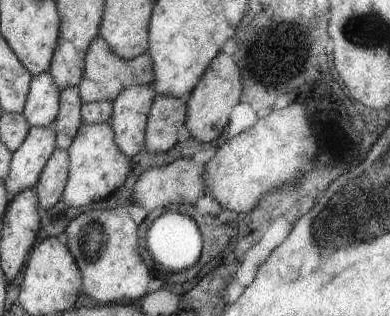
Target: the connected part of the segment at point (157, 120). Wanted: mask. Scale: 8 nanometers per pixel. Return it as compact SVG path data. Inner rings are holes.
M157 94L148 116L145 149L158 153L173 148L183 124L186 124L186 99Z

